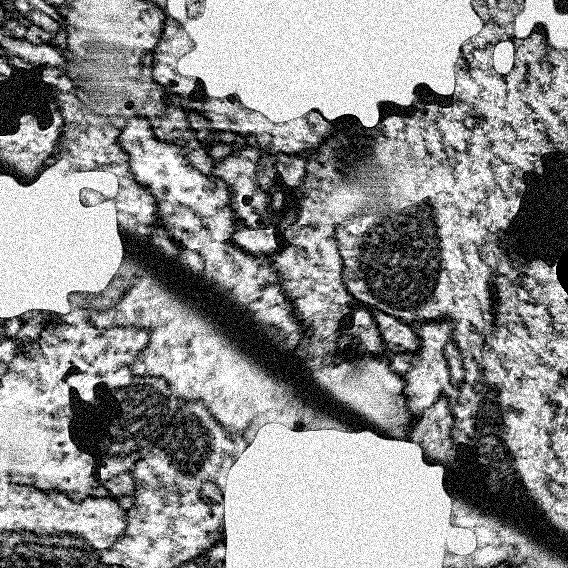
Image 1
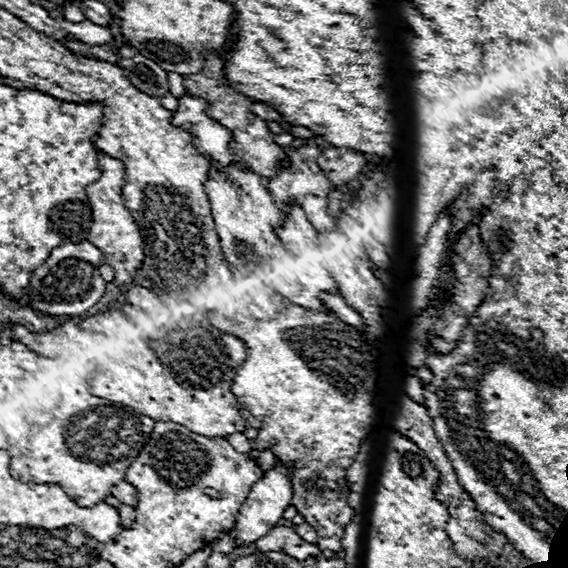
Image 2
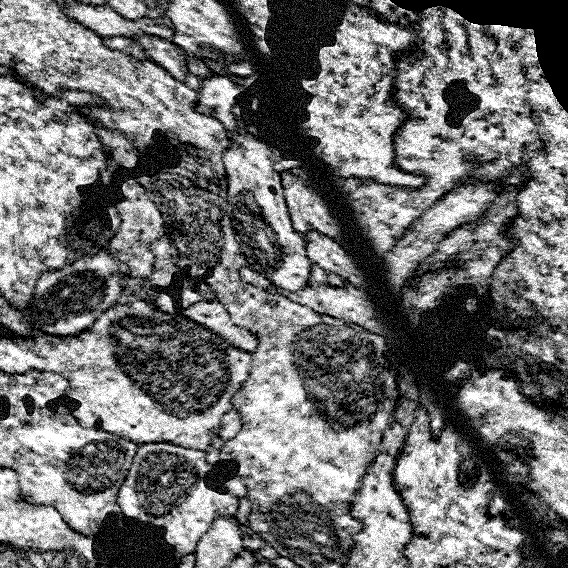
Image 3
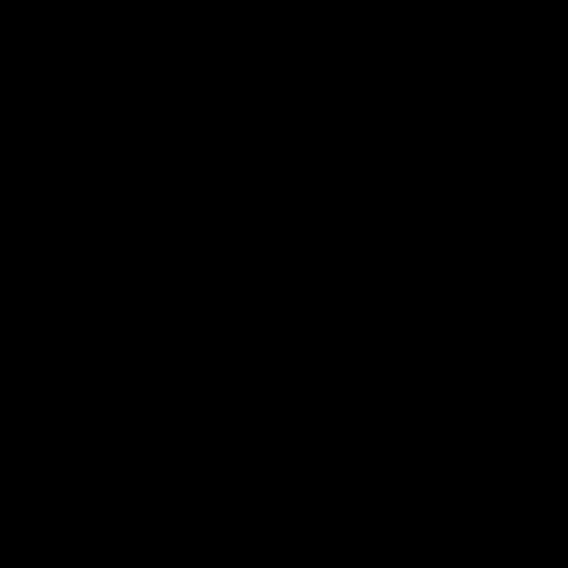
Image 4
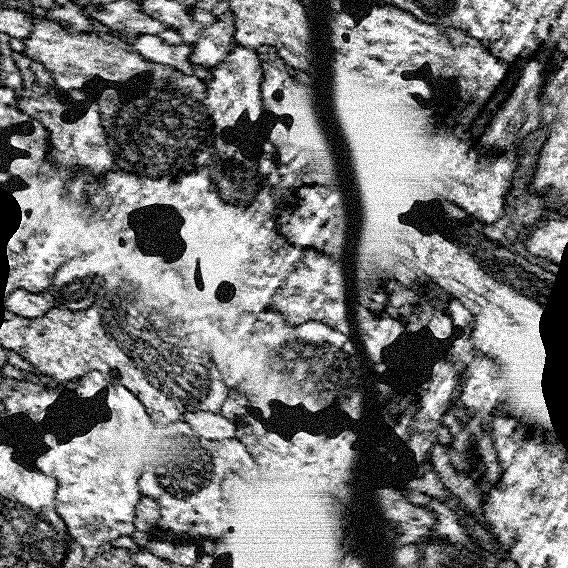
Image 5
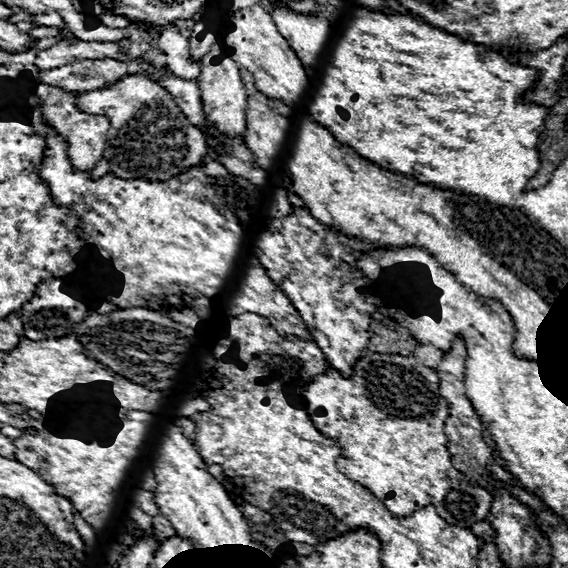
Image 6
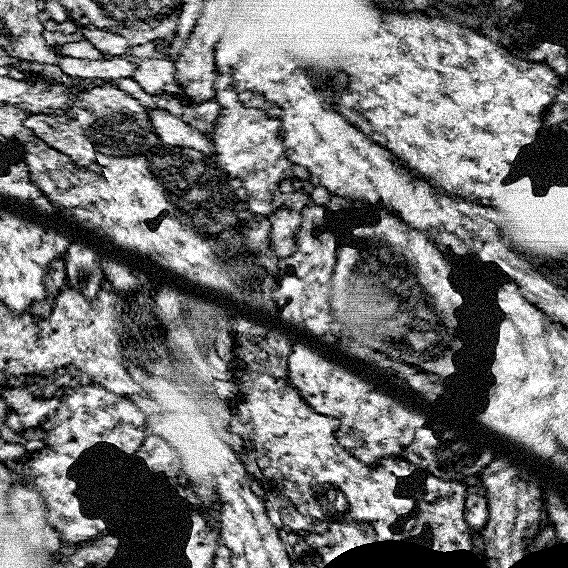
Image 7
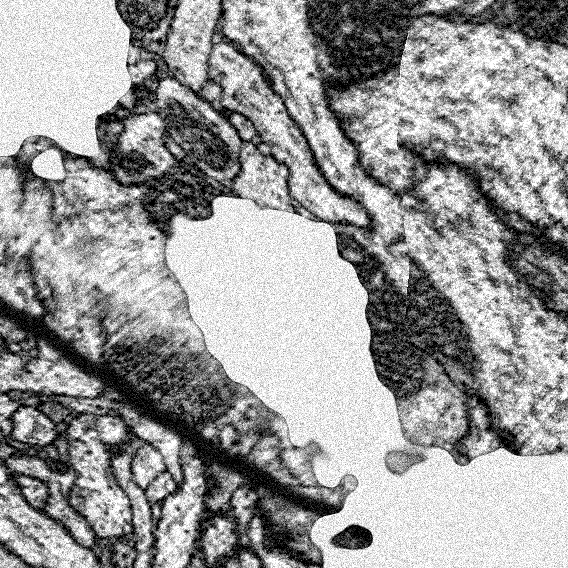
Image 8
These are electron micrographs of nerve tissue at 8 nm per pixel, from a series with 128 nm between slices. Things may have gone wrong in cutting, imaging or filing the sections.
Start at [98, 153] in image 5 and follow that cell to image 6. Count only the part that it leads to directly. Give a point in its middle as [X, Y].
[87, 132]

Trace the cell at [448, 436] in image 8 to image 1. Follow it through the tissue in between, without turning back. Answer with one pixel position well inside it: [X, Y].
[462, 515]

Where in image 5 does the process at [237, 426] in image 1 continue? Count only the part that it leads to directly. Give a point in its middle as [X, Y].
[126, 337]

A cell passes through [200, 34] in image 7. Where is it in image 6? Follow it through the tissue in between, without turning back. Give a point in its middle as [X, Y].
[224, 93]

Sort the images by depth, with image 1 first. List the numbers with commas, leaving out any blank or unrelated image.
1, 2, 3, 5, 6, 7, 8

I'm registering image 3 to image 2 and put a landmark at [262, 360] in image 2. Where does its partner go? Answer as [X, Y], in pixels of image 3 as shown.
[263, 369]

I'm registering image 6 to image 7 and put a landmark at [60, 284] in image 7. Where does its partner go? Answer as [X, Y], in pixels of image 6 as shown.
[25, 331]

